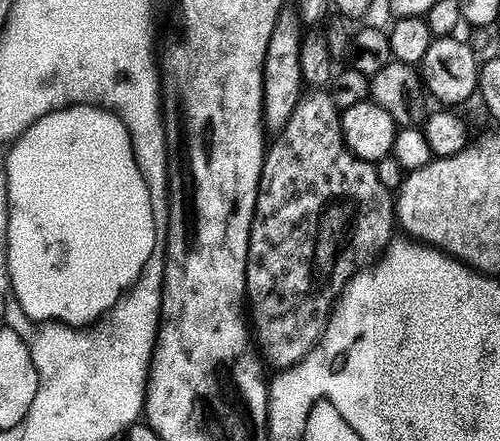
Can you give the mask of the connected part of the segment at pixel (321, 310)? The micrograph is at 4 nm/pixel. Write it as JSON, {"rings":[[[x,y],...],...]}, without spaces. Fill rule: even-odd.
{"rings":[[[349,149],[344,153],[338,153],[338,169],[330,169],[330,161],[334,161],[334,153],[330,153],[330,157],[326,157],[326,153],[318,153],[318,157],[310,157],[310,161],[306,161],[310,169],[306,169],[306,173],[298,173],[298,177],[294,177],[294,157],[286,157],[286,161],[282,161],[282,153],[267,152],[262,163],[262,184],[258,187],[258,198],[254,204],[254,222],[250,228],[250,246],[246,264],[246,299],[248,321],[252,326],[252,337],[256,342],[257,352],[261,360],[269,368],[271,365],[274,371],[285,371],[296,367],[320,344],[322,336],[326,333],[326,324],[334,314],[334,307],[342,298],[346,286],[358,273],[364,272],[375,264],[390,248],[396,237],[394,234],[394,229],[396,233],[396,201],[392,193],[386,190],[386,185],[378,174],[379,166],[360,160]]]}

